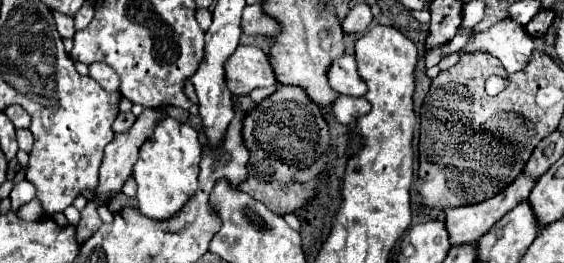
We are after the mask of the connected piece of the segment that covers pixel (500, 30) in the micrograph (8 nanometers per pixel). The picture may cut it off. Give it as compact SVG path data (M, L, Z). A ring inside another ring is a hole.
M503 19L497 25L475 33L459 49L459 55L483 51L497 57L507 73L517 73L529 63L533 49L533 39L525 37L525 27L513 25L513 21Z

